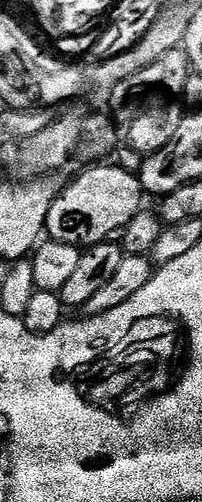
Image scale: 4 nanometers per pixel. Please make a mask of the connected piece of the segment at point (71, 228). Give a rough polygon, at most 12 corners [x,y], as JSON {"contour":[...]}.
{"contour":[[113,162],[58,191],[45,232],[82,250],[142,211],[138,173]]}

